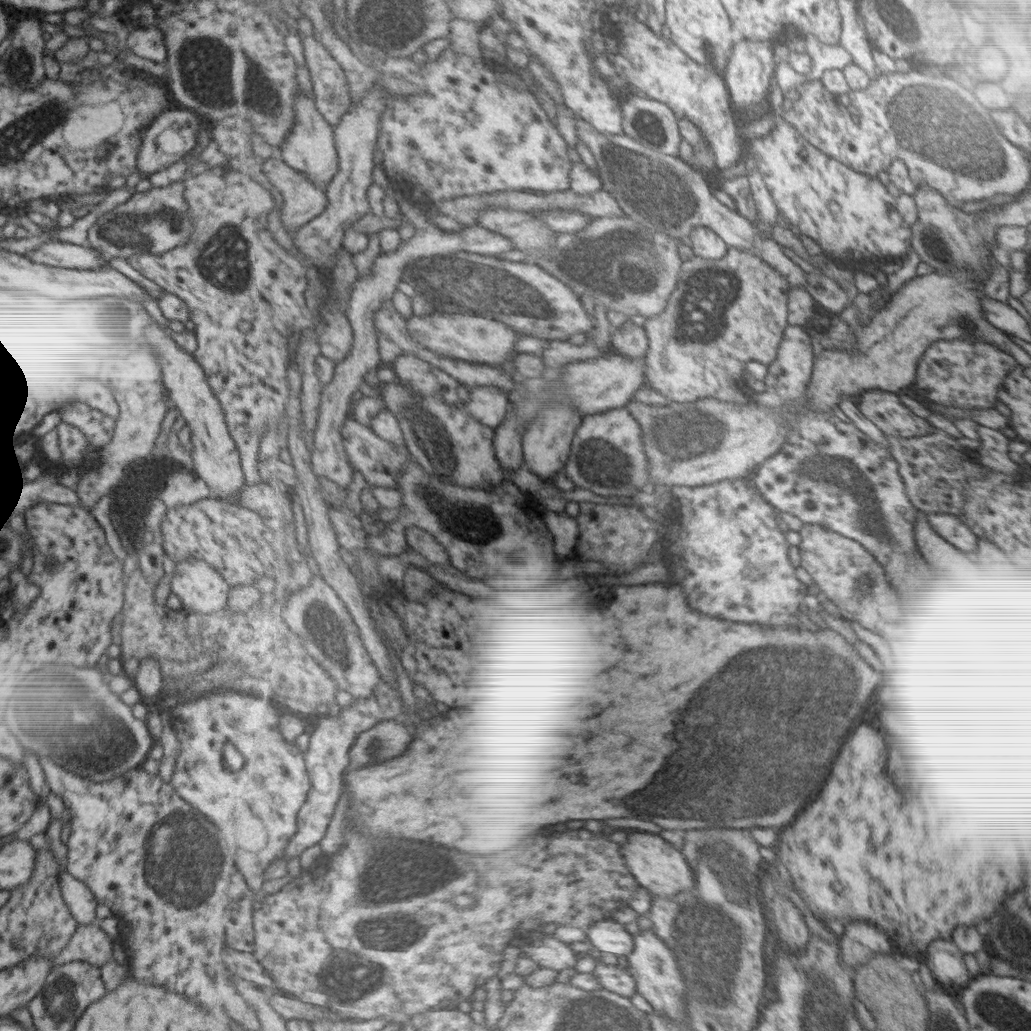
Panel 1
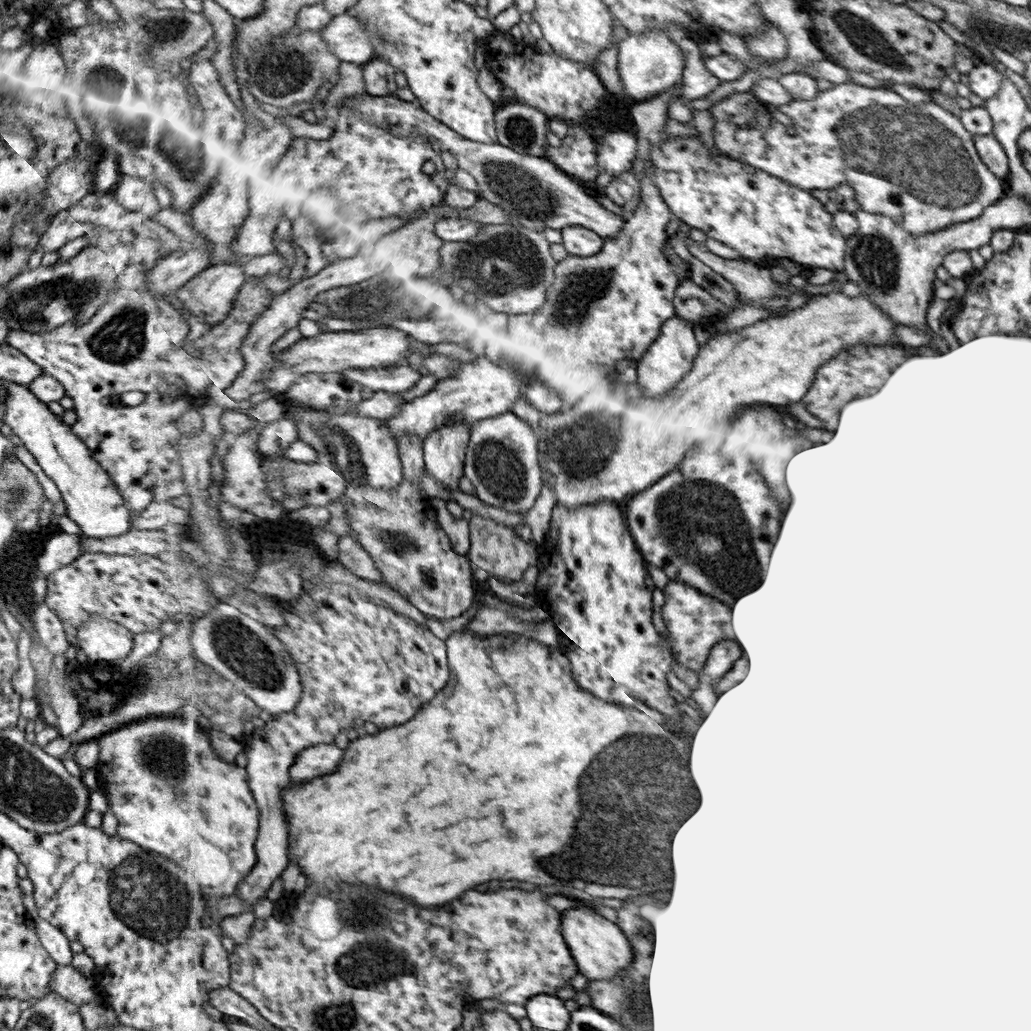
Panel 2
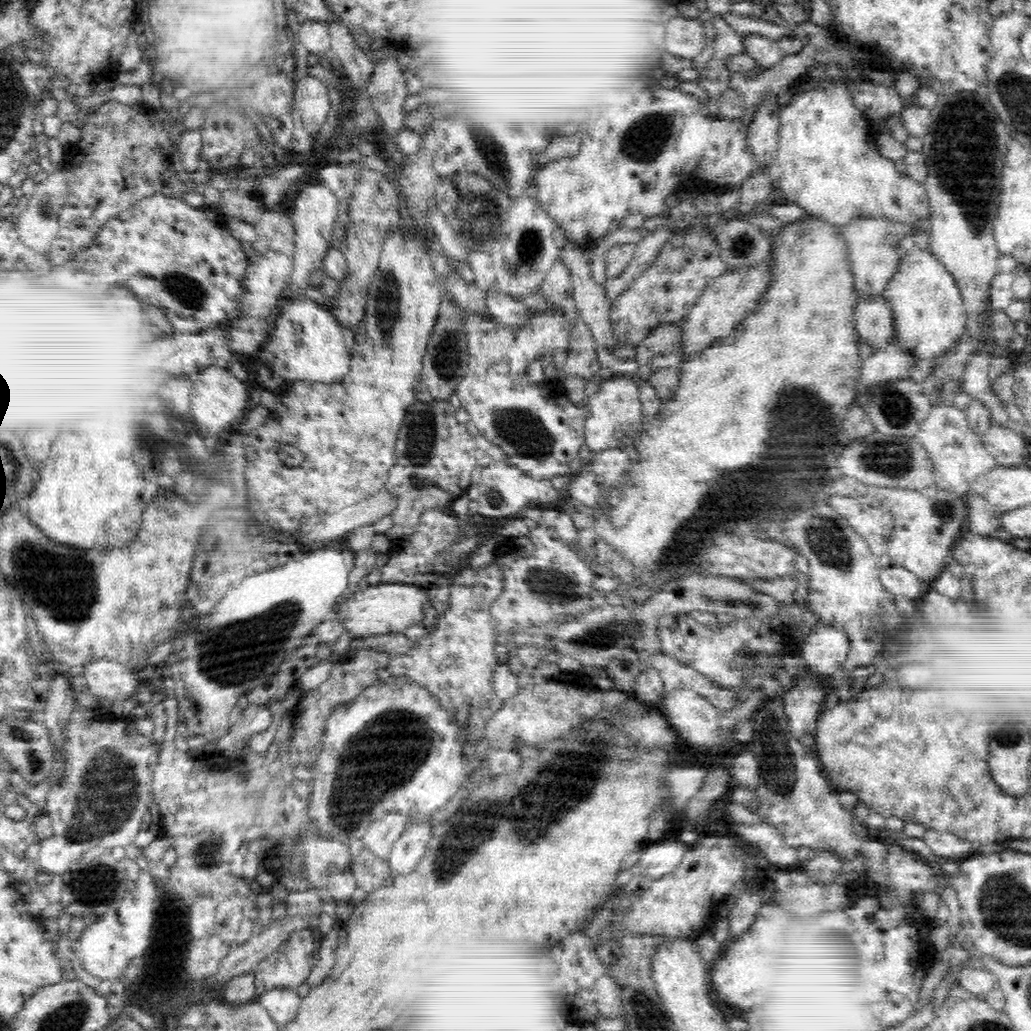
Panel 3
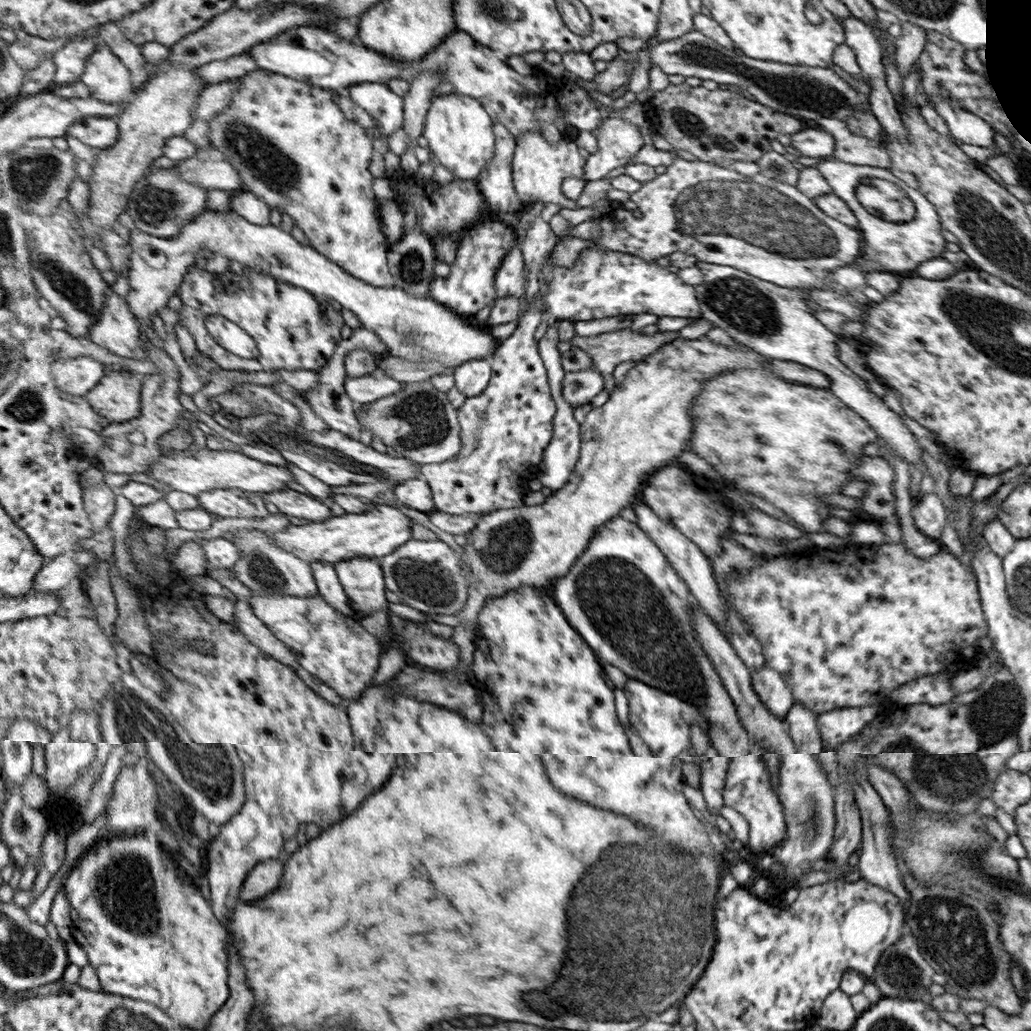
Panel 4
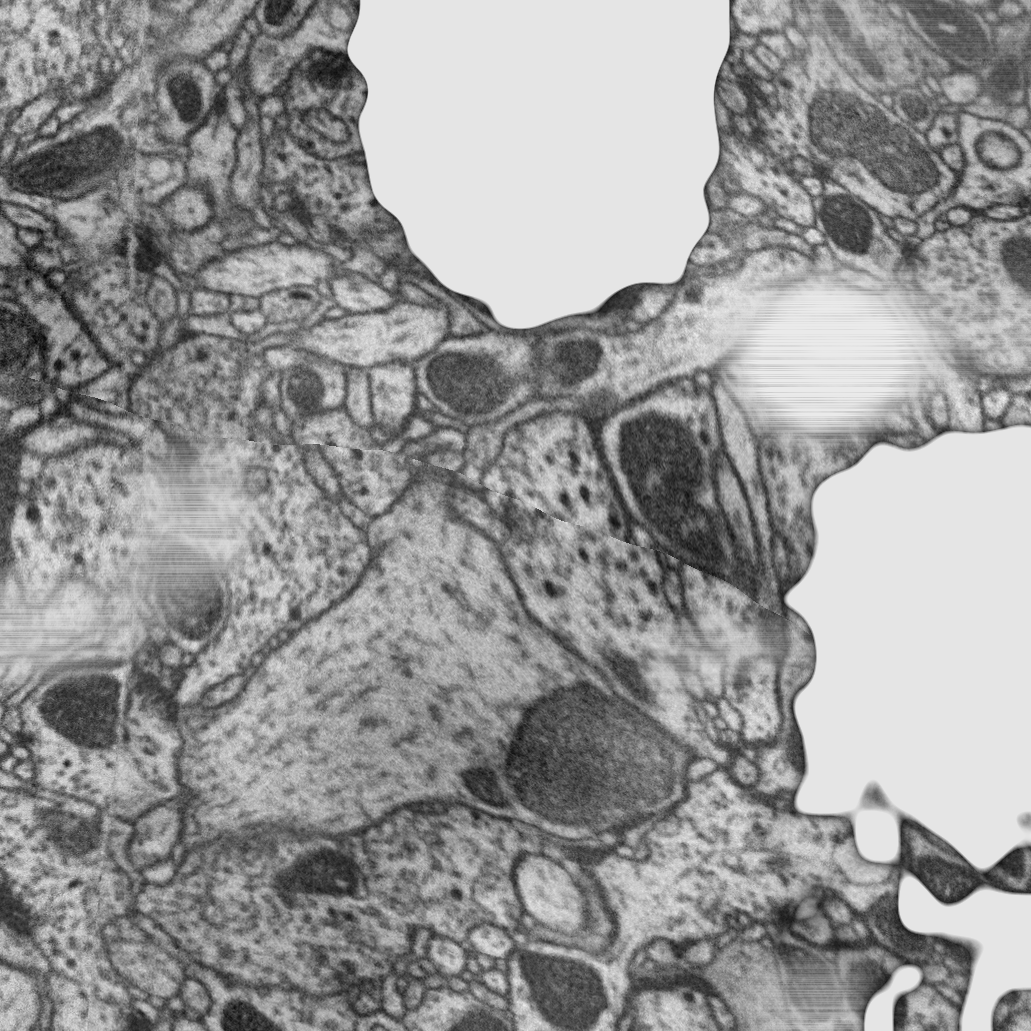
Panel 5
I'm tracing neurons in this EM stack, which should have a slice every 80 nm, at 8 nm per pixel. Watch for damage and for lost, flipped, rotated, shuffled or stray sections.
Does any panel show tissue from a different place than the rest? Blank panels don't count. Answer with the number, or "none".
3

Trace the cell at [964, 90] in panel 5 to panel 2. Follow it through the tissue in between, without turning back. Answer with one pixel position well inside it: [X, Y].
[984, 81]

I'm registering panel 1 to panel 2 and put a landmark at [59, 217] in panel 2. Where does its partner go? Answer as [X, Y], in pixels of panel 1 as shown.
[142, 154]

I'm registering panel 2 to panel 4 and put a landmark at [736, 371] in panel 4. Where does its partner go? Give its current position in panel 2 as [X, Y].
[856, 334]

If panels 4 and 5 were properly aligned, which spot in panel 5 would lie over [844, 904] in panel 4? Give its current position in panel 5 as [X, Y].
[839, 830]

